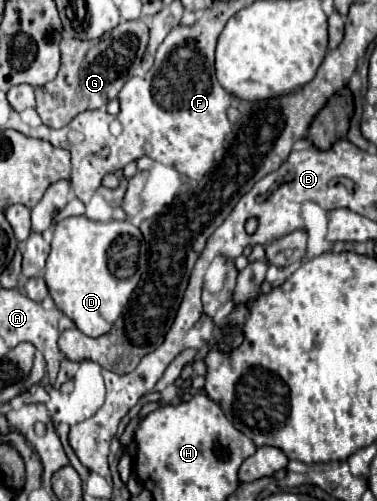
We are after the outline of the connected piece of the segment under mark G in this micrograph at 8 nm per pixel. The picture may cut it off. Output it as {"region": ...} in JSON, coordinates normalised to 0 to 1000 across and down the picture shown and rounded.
{"region":[[[366,36],[366,40],[318,44],[286,68],[276,68],[276,76],[212,92],[228,96],[218,120],[196,120],[202,112],[180,112],[180,108],[164,112],[164,132],[149,156],[95,176],[95,224],[106,228],[111,244],[133,255],[164,255],[202,228],[281,212],[297,196],[313,192],[334,160],[355,152],[355,140],[361,132],[371,132],[387,92],[393,92],[393,52],[377,36]]]}

